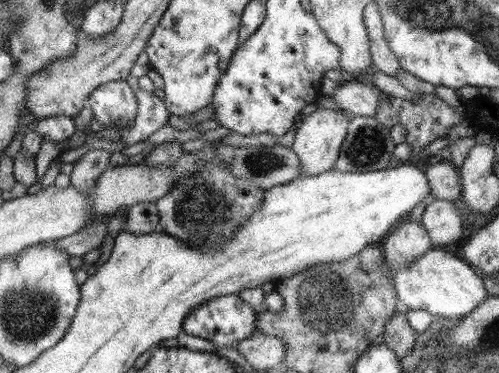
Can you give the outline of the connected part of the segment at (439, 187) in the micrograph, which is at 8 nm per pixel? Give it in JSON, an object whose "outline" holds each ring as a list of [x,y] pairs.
{"outline":[[[448,159],[432,164],[426,170],[426,179],[434,199],[457,201],[461,198],[462,188],[459,169]]]}

